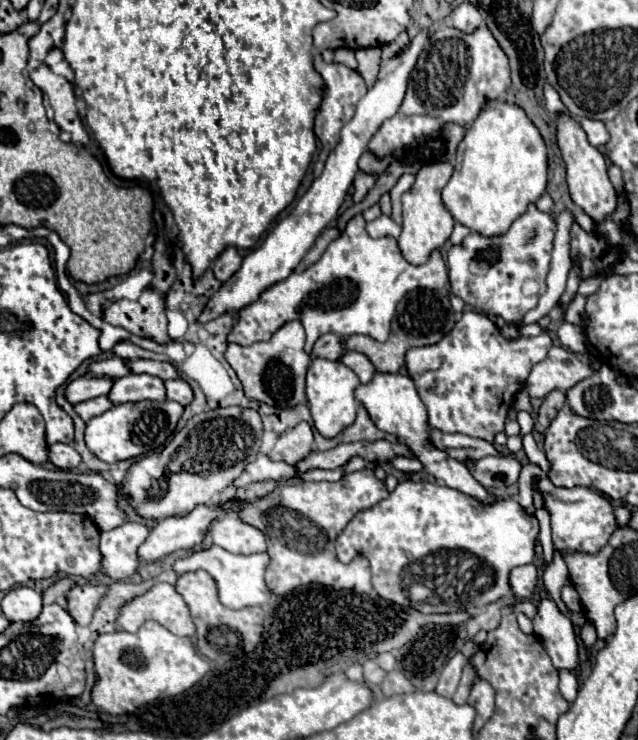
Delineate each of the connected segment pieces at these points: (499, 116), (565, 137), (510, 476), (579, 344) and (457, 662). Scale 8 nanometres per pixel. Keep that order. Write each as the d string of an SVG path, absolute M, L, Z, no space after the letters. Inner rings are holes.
M490 100L458 144L454 174L442 190L444 206L470 230L498 236L546 192L546 160L546 144L526 112L516 104Z
M568 114L558 116L558 148L566 164L566 182L572 202L580 206L596 224L608 220L616 210L616 192L606 172L606 160L596 148L592 148L592 144L588 144L584 130Z
M486 456L480 460L466 460L466 468L484 488L506 488L520 476L520 464L512 456Z
M563 322L557 330L558 338L562 346L570 348L576 354L586 354L588 346L586 346L586 336L582 326L578 324L570 324L570 322Z
M456 654L444 668L440 680L438 680L438 686L436 686L436 692L440 696L446 696L446 698L452 698L456 688L458 688L458 682L460 682L460 676L462 676L462 668L464 664L468 662L468 658L464 654Z

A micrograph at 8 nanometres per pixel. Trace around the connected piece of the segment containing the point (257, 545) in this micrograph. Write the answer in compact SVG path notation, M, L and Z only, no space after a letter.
M236 514L222 516L212 524L210 528L210 540L216 546L222 546L228 552L238 554L254 554L254 552L266 552L266 538L264 534L242 522Z

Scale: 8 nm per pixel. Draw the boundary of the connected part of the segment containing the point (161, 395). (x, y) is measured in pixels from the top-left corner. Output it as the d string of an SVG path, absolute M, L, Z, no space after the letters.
M128 374L124 378L116 378L112 392L108 394L114 404L124 402L142 402L142 400L166 400L164 380L148 374Z

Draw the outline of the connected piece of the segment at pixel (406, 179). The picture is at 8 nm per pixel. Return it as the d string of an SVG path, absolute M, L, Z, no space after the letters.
M402 174L396 186L390 190L392 196L392 212L400 212L400 196L414 184L414 174Z

